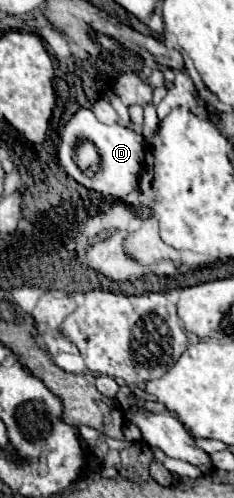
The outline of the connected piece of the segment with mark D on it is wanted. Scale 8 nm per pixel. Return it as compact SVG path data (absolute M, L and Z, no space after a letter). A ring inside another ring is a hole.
M79 109L71 121L65 125L63 133L61 133L61 143L59 143L59 165L67 171L69 177L73 177L77 183L81 183L87 189L93 189L97 193L103 195L111 195L111 197L127 197L129 193L133 193L139 185L141 179L141 169L143 169L143 159L145 159L145 149L143 149L143 135L135 133L131 127L107 127L103 123L99 123L93 115L93 111L87 109ZM79 141L91 141L99 155L101 155L101 169L95 173L95 177L87 177L83 175L83 171L77 167L77 163L73 161L73 153L75 147L79 145Z

